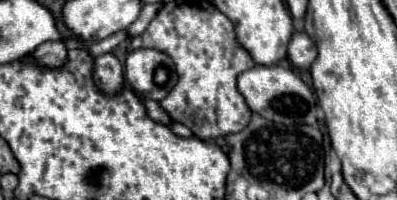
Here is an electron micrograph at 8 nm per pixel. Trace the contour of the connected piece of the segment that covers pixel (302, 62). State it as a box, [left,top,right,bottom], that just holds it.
[288,33,318,69]

